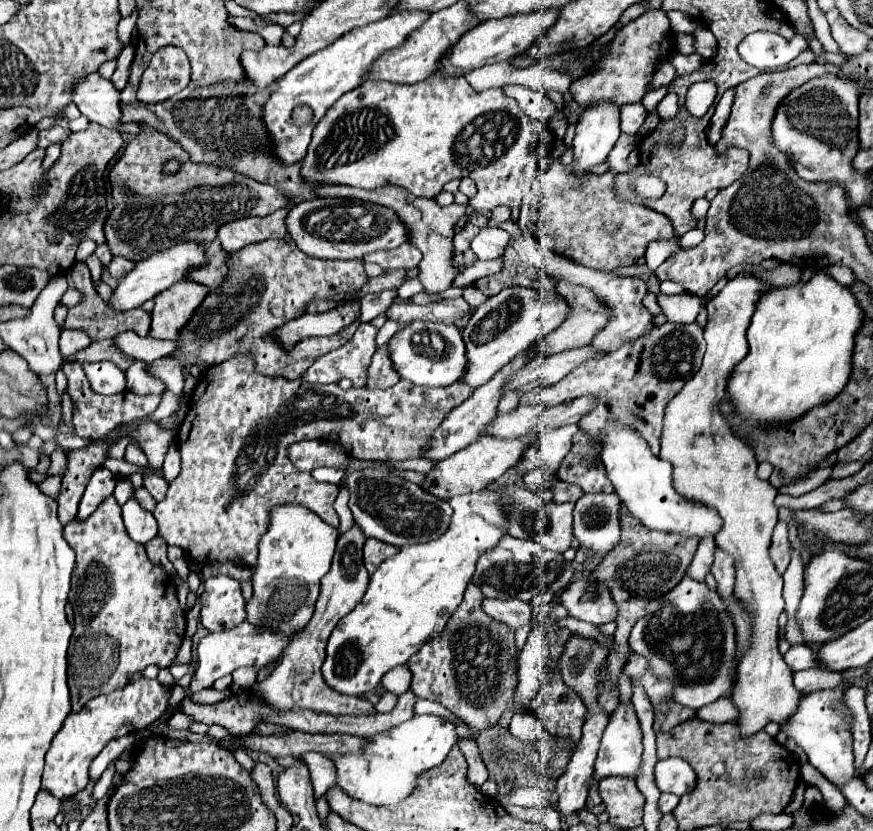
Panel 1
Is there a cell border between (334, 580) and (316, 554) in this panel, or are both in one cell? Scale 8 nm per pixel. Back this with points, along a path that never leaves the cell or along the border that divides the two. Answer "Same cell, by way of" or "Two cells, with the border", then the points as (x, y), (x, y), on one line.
Two cells, with the border (301, 631), (307, 626), (307, 623), (309, 623), (313, 616), (315, 603), (321, 592), (321, 581), (329, 572), (340, 533)

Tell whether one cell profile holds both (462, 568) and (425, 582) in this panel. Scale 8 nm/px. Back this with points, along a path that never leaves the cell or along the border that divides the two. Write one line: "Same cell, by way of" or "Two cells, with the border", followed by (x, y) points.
Same cell, by way of (440, 566)

